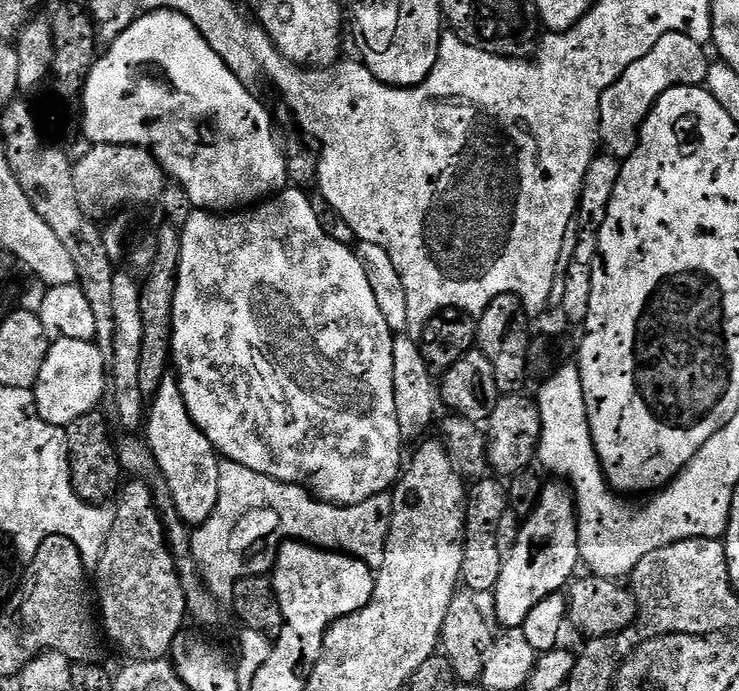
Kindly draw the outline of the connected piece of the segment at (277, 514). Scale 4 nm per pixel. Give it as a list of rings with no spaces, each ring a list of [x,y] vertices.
[[[224,460],[218,474],[218,502],[214,506],[214,514],[210,514],[210,518],[206,518],[206,522],[192,532],[192,556],[197,569],[202,570],[204,586],[209,594],[218,602],[228,602],[238,581],[271,573],[276,567],[280,545],[288,541],[310,544],[330,552],[343,552],[346,556],[361,560],[368,568],[380,568],[382,558],[386,558],[386,538],[391,517],[392,497],[388,492],[366,498],[366,502],[361,504],[330,504],[316,499],[301,484],[284,484],[238,462]]]

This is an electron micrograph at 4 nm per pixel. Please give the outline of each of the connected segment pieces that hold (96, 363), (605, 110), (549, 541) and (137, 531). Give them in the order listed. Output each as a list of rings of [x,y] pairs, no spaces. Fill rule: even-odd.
[[[54,340],[46,354],[46,362],[42,362],[42,374],[38,374],[34,389],[34,411],[48,424],[67,426],[101,407],[104,388],[106,392],[106,356],[96,343],[90,340]]]
[[[671,32],[658,38],[658,42],[654,46],[654,50],[650,50],[650,54],[638,58],[638,62],[634,62],[604,91],[600,99],[600,142],[606,149],[607,155],[614,156],[623,162],[634,154],[640,141],[640,127],[644,125],[644,120],[656,105],[656,100],[662,94],[666,94],[666,90],[676,88],[680,84],[700,86],[707,81],[710,57],[704,51],[706,51],[705,45],[694,42],[694,38],[681,32]]]
[[[545,483],[541,487],[538,506],[521,523],[516,541],[505,555],[502,574],[498,574],[494,589],[495,623],[508,628],[504,630],[523,629],[530,610],[534,610],[534,606],[548,596],[557,595],[577,575],[576,564],[578,568],[581,558],[576,526],[576,497],[567,483],[556,483],[560,484]]]
[[[133,479],[128,483],[123,485],[122,491],[119,493],[119,496],[121,495],[120,505],[115,505],[114,511],[116,517],[112,523],[112,529],[106,538],[100,559],[96,561],[96,566],[94,569],[94,592],[95,595],[96,592],[100,595],[100,604],[98,600],[98,612],[102,617],[103,631],[105,628],[105,630],[108,631],[109,638],[112,639],[113,642],[116,643],[126,655],[132,656],[128,658],[131,658],[136,662],[141,660],[163,660],[169,655],[169,653],[171,653],[174,638],[185,627],[184,620],[186,621],[186,617],[188,616],[188,603],[186,602],[186,594],[180,585],[180,574],[174,570],[172,552],[168,549],[168,542],[164,534],[164,522],[160,519],[159,512],[156,511],[156,501],[152,499],[152,489],[143,480]]]

